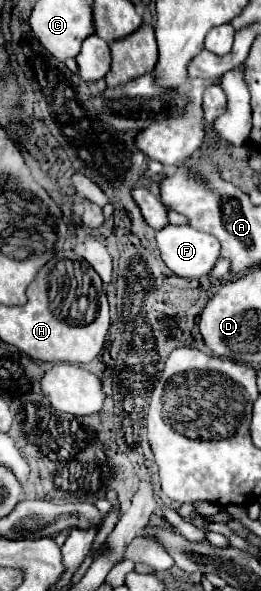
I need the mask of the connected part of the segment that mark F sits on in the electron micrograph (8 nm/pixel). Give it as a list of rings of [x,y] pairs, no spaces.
[[[167,225],[157,231],[157,245],[165,265],[179,277],[209,275],[219,259],[219,241],[189,225]]]

